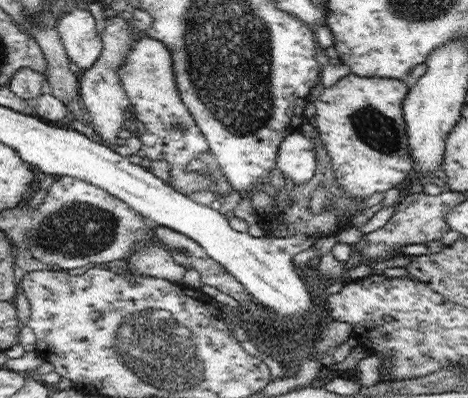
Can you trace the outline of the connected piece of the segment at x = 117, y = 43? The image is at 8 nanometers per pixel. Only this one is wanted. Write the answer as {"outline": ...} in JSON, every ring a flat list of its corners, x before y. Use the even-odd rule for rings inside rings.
{"outline":[[121,17,107,18,102,33,101,55,89,69,79,74,80,96,88,115,88,123,85,125,90,126,101,137,103,145,109,149,117,147,116,139,123,135,121,125,133,113,131,102,123,89,118,71,123,65,127,50,139,35,139,32,133,29,125,19,121,19]]}

